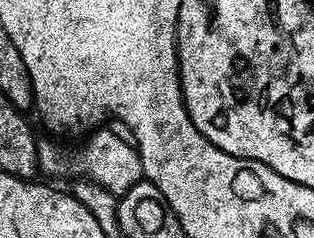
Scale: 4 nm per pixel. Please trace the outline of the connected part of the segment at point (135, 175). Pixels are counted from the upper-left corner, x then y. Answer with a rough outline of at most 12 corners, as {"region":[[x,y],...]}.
{"region":[[102,127],[73,151],[38,139],[46,175],[87,175],[122,196],[144,177],[129,138]]}

